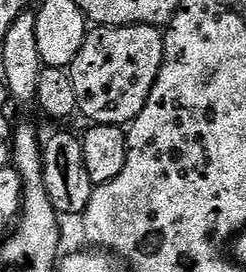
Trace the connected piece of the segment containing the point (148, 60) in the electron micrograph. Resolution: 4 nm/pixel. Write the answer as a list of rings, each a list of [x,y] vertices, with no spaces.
[[[104,26],[91,29],[84,40],[84,48],[80,48],[76,60],[68,68],[76,88],[78,114],[86,117],[90,124],[129,127],[136,116],[140,116],[152,92],[152,84],[156,84],[165,47],[163,31],[157,26]]]

